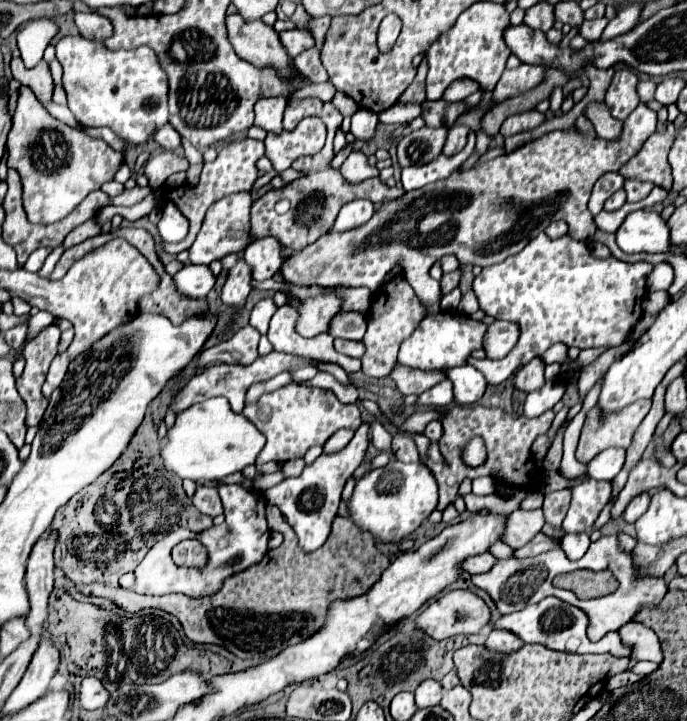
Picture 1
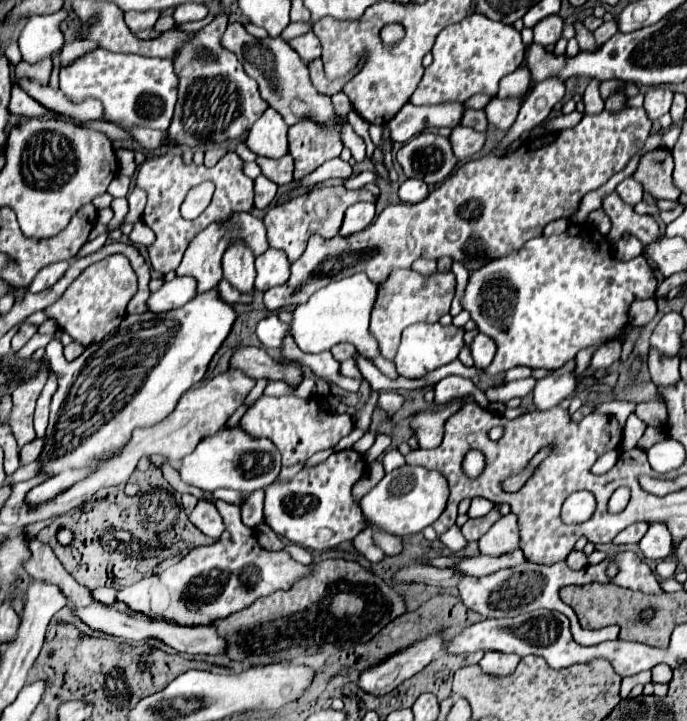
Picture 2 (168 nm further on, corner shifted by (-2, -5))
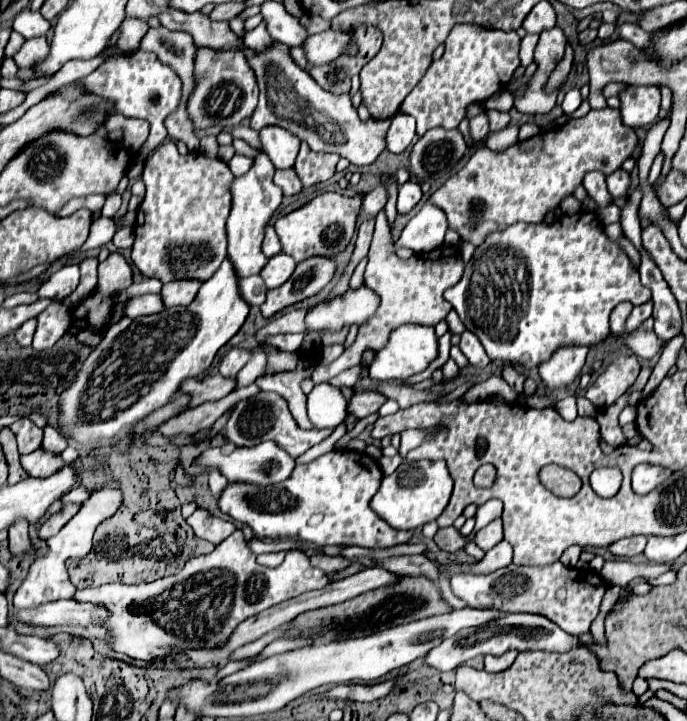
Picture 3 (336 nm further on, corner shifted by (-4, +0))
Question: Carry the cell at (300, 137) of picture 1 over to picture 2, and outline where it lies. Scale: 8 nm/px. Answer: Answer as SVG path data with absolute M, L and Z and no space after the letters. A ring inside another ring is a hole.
M284 155L280 159L266 159L266 157L256 157L256 163L268 179L272 179L276 185L286 185L292 181L292 171L294 171L294 159L292 155Z

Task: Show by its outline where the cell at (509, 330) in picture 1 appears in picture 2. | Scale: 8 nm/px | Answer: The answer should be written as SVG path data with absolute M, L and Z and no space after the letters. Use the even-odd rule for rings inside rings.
M478 333L478 335L472 339L472 343L470 343L470 353L472 353L474 365L486 369L486 367L492 363L492 359L494 359L496 345L494 345L494 341L492 341L490 337Z

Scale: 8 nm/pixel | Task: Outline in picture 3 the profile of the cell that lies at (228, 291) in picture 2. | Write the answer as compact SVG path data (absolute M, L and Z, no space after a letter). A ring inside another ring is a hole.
M260 276L240 280L240 294L250 306L260 306L266 300L266 286Z

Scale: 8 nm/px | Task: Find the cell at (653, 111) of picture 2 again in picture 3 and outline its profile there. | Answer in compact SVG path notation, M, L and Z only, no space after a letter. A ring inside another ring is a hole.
M630 86L620 94L622 122L626 126L642 128L656 122L660 112L660 88L658 86Z

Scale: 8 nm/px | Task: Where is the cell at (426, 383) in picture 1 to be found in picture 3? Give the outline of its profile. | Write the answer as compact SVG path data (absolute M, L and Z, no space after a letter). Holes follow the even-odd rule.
M362 392L362 394L354 394L352 402L348 406L348 412L354 414L356 418L366 418L374 412L378 412L378 408L386 402L388 398L380 392Z

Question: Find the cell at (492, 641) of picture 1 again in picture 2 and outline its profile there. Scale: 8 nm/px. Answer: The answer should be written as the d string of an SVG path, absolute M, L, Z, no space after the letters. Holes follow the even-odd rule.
M486 653L480 661L480 667L488 675L510 675L514 673L516 665L520 663L518 655L504 655L504 653Z

